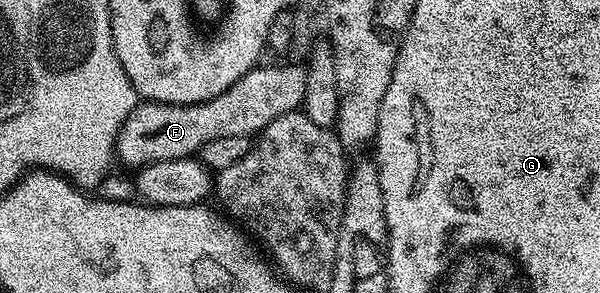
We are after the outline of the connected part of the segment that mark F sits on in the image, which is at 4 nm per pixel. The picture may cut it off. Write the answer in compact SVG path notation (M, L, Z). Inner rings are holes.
M281 64L282 66L257 65L246 76L242 76L226 92L214 96L205 102L179 106L178 104L166 104L165 102L141 101L130 112L128 119L122 124L122 128L116 137L116 154L131 168L149 166L162 160L178 160L199 155L200 150L210 140L222 140L222 136L238 136L248 138L259 135L272 121L283 114L291 114L299 111L304 105L304 93L306 92L306 70L303 65Z

